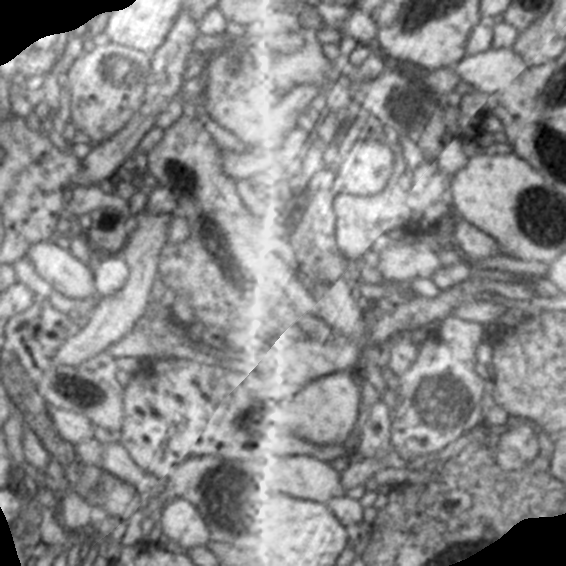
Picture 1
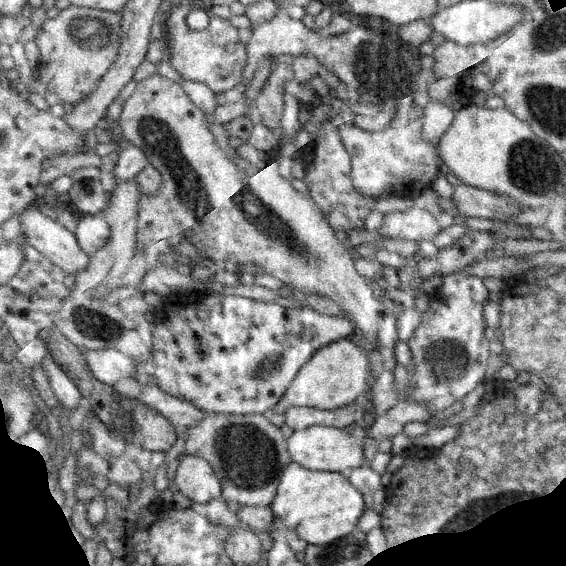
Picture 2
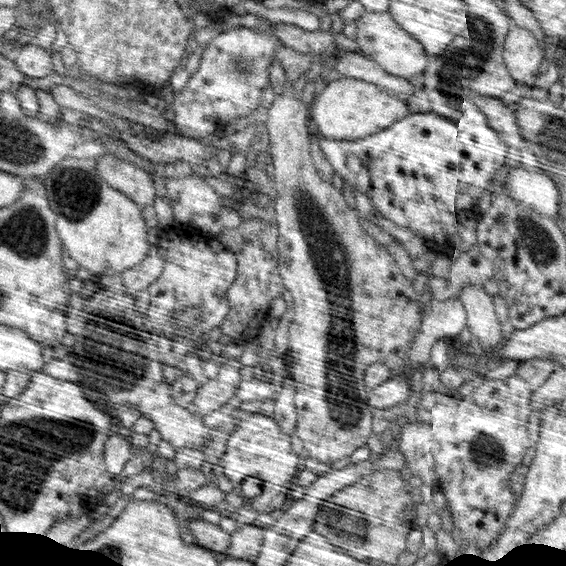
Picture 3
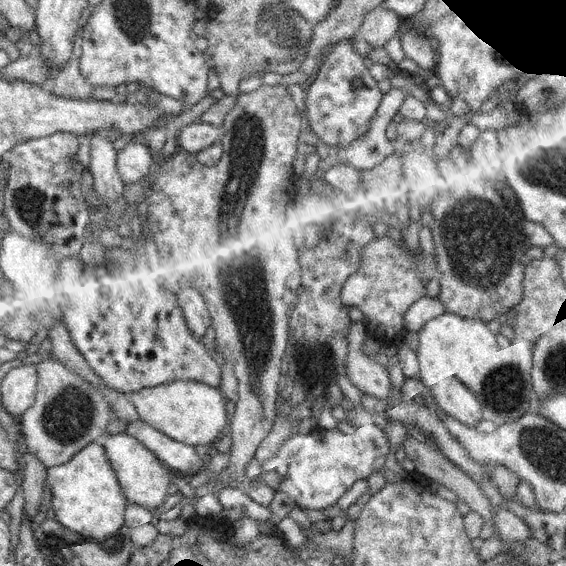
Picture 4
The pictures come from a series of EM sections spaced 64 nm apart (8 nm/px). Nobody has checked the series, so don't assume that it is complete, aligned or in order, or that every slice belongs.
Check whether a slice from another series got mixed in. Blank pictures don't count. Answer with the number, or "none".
none

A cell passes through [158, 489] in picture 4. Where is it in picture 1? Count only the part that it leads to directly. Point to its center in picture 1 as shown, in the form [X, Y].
[306, 477]

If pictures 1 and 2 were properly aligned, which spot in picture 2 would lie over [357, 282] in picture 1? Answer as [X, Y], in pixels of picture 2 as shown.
[352, 248]

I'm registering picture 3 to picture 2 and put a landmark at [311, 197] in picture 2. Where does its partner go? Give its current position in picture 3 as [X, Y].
[284, 274]

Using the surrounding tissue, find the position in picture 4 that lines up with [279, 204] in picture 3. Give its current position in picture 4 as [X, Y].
[280, 340]

